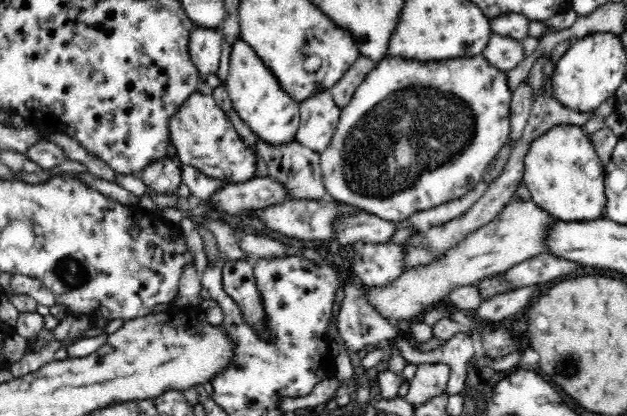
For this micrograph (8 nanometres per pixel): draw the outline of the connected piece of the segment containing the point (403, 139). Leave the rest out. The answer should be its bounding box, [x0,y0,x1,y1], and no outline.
[320,54,512,222]

